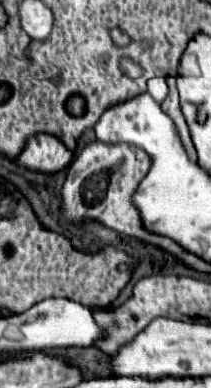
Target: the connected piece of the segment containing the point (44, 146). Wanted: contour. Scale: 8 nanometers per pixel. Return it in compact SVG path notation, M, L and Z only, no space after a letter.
M38 134L28 140L26 150L16 158L18 164L40 170L40 172L58 172L66 168L72 160L72 152L66 146L48 134Z

